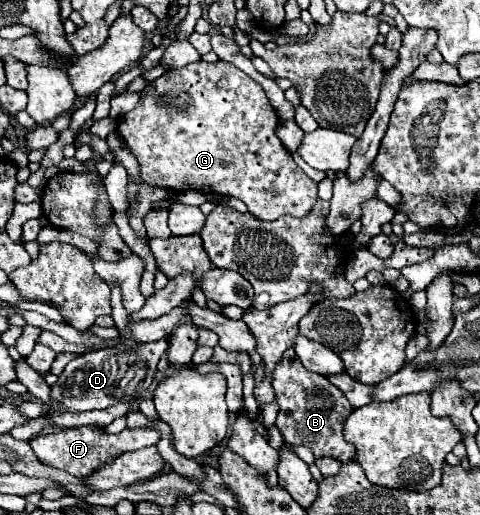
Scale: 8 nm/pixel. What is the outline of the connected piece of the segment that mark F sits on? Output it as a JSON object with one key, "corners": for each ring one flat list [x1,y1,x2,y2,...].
{"corners":[[83,425,73,429,61,429,49,435,39,435,37,439,31,439,29,445,45,465,65,469,67,473,79,479,87,479,87,475,93,475,93,471,97,471,101,465,117,459,123,453,155,445,157,439,161,439,161,431,157,431,155,427,137,427,137,429,125,429,117,435,107,435,99,425]]}

